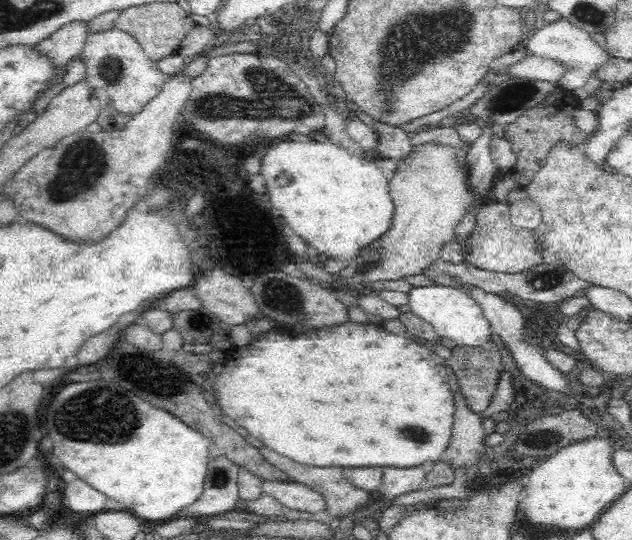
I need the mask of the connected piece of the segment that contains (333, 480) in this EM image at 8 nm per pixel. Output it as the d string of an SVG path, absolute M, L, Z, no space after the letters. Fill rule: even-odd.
M224 415L223 421L232 427L232 429L235 429L248 443L256 446L259 449L259 452L264 456L264 459L267 459L276 467L276 469L289 474L294 482L300 482L305 486L312 488L312 491L319 493L325 499L326 511L328 511L328 517L330 517L330 519L350 515L356 507L360 507L360 505L366 503L366 499L368 499L368 491L364 491L364 489L356 489L356 486L353 486L349 480L345 478L344 473L342 473L342 471L344 471L343 467L312 467L311 465L303 465L303 463L292 461L289 457L280 455L280 453L276 453L276 451L272 451L272 449L268 449L268 447L266 447L260 440L254 439L245 427L242 427L241 425L236 427L236 422L232 423L232 419L228 416Z

